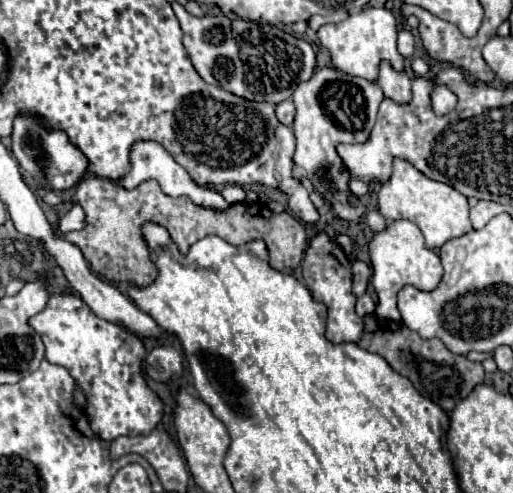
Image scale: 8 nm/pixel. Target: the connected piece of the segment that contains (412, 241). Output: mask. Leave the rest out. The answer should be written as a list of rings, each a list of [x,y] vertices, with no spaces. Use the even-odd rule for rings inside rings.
[[[396,220],[390,222],[384,232],[378,232],[370,242],[370,260],[372,260],[372,286],[378,294],[376,316],[386,320],[398,320],[396,312],[396,294],[404,286],[414,286],[418,290],[434,290],[442,278],[442,264],[436,252],[428,250],[424,244],[424,236],[416,224],[410,220]]]

